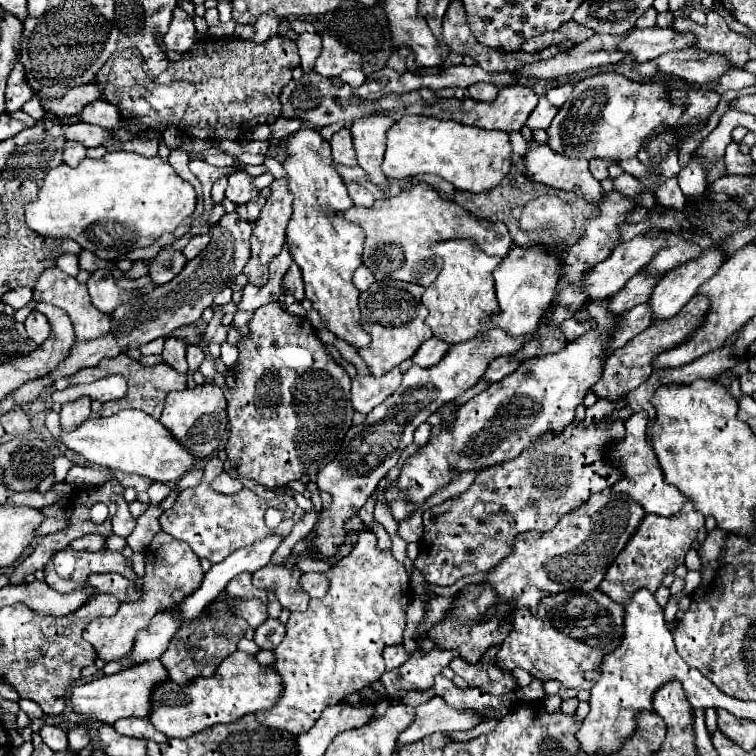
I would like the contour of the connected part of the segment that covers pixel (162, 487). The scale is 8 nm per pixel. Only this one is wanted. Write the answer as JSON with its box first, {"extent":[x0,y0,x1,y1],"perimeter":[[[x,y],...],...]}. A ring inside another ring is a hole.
{"extent":[148,482,170,506],"perimeter":[[[154,482],[154,484],[148,488],[148,496],[150,496],[150,504],[152,504],[152,506],[158,506],[168,494],[170,494],[170,486],[166,486],[166,484]]]}

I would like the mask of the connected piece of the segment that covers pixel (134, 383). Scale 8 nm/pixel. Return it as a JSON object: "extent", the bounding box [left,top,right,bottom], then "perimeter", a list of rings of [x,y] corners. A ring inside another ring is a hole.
{"extent":[54,354,188,418],"perimeter":[[[120,354],[120,356],[116,358],[105,358],[96,367],[84,368],[76,374],[72,374],[70,378],[62,378],[62,380],[58,380],[54,386],[56,386],[56,390],[64,390],[66,386],[91,383],[108,374],[122,374],[122,376],[128,380],[128,394],[126,394],[122,400],[102,404],[102,410],[100,410],[100,416],[102,416],[102,418],[106,418],[106,416],[110,416],[110,414],[116,414],[116,412],[120,412],[122,408],[140,408],[140,410],[144,410],[146,414],[150,414],[150,416],[154,416],[154,418],[160,418],[160,414],[162,414],[162,410],[164,410],[166,394],[168,394],[168,392],[174,392],[174,390],[186,390],[186,380],[188,380],[186,374],[176,372],[172,366],[166,366],[166,364],[142,366],[138,360],[132,360],[132,358],[128,358],[126,354]]]}

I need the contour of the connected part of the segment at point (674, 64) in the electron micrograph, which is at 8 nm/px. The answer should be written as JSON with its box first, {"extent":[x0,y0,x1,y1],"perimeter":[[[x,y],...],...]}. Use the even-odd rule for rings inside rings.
{"extent":[636,48,732,84],"perimeter":[[[686,48],[678,52],[666,52],[656,60],[646,64],[638,64],[636,70],[644,78],[652,78],[656,74],[674,74],[690,84],[708,84],[718,80],[722,74],[732,70],[732,64],[726,60],[724,54],[706,52],[696,48]]]}

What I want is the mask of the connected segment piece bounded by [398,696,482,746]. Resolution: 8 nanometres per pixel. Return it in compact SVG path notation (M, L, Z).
M440 696L416 706L414 724L400 734L398 746L406 742L418 742L434 732L462 732L472 730L482 722L482 716L472 708L448 706Z

